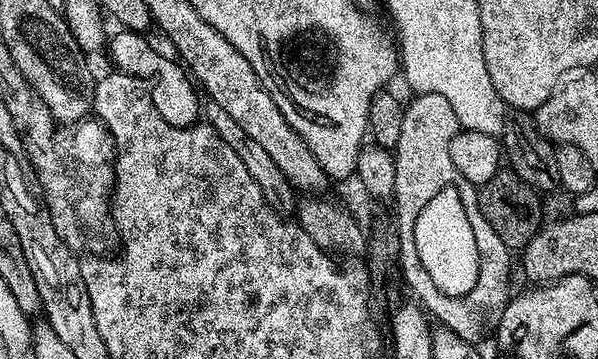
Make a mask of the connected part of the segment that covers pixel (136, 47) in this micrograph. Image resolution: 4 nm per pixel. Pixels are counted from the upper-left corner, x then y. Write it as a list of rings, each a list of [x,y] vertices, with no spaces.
[[[118,31],[115,37],[113,34],[108,41],[110,57],[114,60],[113,68],[117,72],[132,75],[146,84],[150,89],[150,98],[156,111],[160,111],[160,115],[168,123],[172,123],[172,127],[186,129],[199,120],[199,90],[188,76],[187,70],[173,56],[165,57],[160,50],[154,49],[153,43],[148,38],[149,36],[133,31]]]

